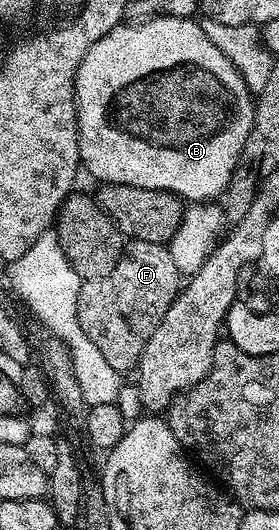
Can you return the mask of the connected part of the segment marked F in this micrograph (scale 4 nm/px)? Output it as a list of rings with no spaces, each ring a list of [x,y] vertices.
[[[128,240],[124,245],[124,253],[118,258],[114,270],[103,278],[83,281],[78,294],[78,322],[82,330],[86,330],[86,338],[102,350],[102,355],[114,370],[121,374],[128,374],[135,369],[140,361],[142,350],[146,342],[150,342],[150,334],[162,322],[166,310],[174,302],[174,298],[180,293],[182,277],[178,266],[174,266],[174,258],[170,258],[167,247],[145,240]]]

